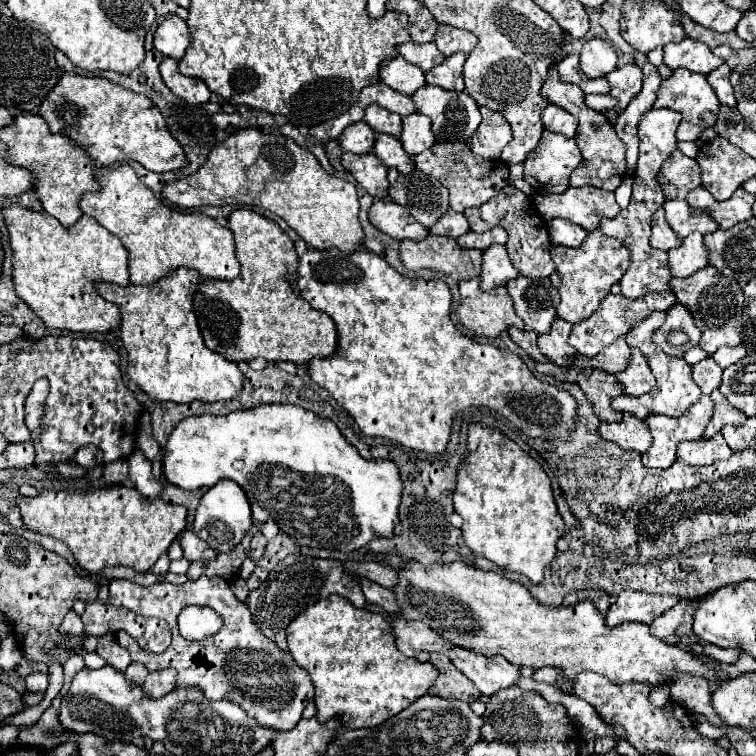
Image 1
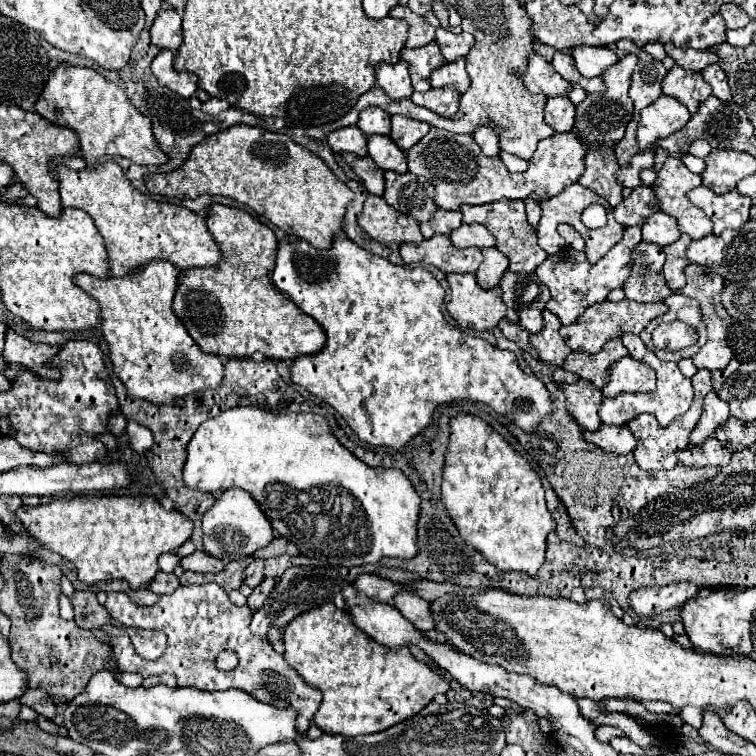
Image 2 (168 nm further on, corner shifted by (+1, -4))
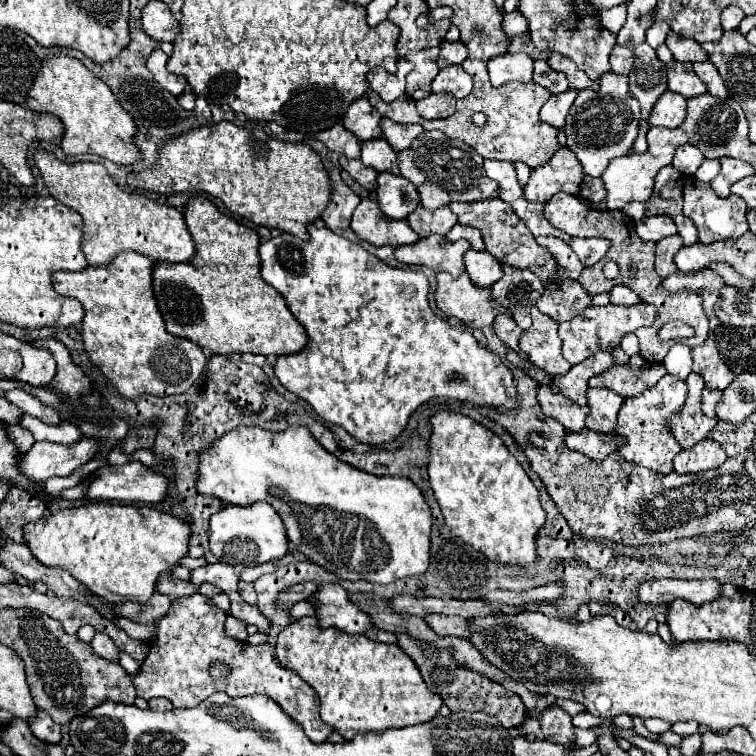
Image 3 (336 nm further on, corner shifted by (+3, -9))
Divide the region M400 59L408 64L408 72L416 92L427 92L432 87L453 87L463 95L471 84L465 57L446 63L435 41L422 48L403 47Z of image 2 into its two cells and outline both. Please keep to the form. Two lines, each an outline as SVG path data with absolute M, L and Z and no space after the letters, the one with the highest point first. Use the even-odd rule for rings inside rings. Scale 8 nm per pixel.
M435 41L422 48L403 47L400 59L408 64L408 72L416 92L427 92L432 88L429 81L431 71L446 64L445 57Z
M465 57L455 60L455 62L443 64L443 66L431 71L429 81L433 88L453 87L463 95L471 84L466 70Z

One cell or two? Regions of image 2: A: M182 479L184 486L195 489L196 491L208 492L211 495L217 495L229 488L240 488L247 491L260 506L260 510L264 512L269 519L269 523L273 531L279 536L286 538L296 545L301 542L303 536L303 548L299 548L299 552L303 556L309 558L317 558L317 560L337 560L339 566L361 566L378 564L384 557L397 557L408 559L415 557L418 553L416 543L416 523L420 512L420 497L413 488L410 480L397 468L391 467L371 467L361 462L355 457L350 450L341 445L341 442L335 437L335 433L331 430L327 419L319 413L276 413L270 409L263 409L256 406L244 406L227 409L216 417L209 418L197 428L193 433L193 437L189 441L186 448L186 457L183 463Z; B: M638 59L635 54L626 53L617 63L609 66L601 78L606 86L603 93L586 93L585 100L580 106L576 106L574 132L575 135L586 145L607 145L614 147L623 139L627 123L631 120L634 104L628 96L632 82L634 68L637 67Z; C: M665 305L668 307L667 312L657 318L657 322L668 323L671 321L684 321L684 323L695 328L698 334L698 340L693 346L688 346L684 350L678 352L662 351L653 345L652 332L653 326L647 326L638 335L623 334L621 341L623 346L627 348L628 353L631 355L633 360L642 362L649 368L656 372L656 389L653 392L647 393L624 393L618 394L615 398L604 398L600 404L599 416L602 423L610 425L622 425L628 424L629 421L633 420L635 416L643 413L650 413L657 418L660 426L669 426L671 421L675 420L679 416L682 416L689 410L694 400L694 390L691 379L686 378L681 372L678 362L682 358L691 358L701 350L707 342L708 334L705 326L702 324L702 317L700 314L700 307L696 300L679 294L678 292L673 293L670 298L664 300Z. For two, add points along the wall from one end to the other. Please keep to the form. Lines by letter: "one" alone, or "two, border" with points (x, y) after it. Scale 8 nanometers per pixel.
A: one
B: one
C: two, border (638, 335), (642, 342), (661, 360), (670, 360), (677, 363)

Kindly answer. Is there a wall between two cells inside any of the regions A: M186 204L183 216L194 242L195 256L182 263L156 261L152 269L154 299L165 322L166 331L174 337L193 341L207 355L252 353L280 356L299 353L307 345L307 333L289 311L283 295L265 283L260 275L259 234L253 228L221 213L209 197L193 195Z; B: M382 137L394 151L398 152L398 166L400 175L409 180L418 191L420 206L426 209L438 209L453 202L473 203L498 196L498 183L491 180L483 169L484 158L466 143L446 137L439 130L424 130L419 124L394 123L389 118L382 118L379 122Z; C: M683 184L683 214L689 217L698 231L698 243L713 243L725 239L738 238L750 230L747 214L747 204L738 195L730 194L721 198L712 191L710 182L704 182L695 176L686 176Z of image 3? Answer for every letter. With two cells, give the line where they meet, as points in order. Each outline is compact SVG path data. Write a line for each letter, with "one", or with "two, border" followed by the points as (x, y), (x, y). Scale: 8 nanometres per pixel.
A: one
B: two, border (423, 129), (407, 147), (397, 151)
C: one

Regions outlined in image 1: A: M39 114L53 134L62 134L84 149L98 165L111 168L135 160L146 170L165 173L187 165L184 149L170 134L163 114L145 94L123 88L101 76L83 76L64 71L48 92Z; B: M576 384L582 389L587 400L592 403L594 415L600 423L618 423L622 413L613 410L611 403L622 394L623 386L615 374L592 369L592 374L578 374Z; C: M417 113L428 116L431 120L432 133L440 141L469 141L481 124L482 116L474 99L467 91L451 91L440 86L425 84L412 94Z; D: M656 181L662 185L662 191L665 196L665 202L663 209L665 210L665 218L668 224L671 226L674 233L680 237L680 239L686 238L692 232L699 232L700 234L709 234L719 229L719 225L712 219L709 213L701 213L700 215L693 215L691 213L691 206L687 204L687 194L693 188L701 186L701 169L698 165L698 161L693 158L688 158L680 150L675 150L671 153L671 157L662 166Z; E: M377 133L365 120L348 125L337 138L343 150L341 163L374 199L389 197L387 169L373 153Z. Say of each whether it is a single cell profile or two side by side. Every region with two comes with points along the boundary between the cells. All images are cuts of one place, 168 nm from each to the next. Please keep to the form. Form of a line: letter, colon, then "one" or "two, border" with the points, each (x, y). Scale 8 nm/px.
A: one
B: one
C: one
D: one
E: two, border (343, 151), (359, 154), (368, 151), (372, 153)

